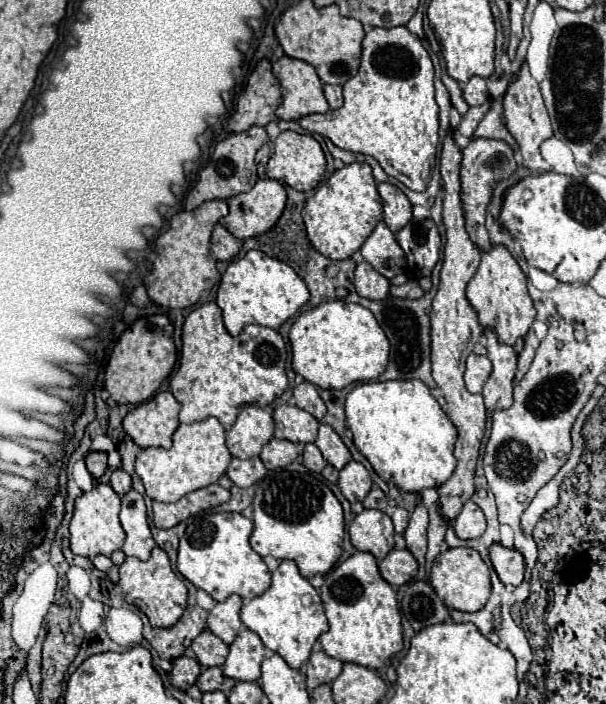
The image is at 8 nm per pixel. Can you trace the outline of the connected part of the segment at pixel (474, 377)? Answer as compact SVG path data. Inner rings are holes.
M470 354L466 360L466 372L464 372L464 382L466 382L468 392L478 394L484 382L488 380L490 372L492 372L492 362L486 356Z

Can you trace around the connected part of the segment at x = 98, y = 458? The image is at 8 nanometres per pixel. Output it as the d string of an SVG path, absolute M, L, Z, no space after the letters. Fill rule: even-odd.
M90 452L86 456L86 468L94 478L100 478L104 474L104 470L108 468L106 464L106 454L104 452Z

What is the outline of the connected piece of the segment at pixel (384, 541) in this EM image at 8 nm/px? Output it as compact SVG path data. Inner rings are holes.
M380 510L360 512L348 528L352 546L362 552L370 552L376 560L382 560L394 548L394 526L388 514Z

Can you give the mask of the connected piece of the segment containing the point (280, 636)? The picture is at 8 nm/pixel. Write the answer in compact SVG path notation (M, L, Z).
M282 560L280 566L272 572L272 586L246 602L240 612L242 622L260 636L266 648L274 650L278 656L286 660L290 668L302 668L312 652L314 642L322 632L328 630L328 622L324 616L324 606L318 592L312 584L298 572L298 566L292 560Z

